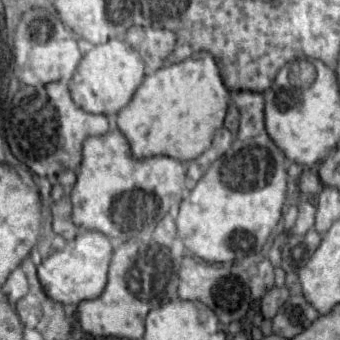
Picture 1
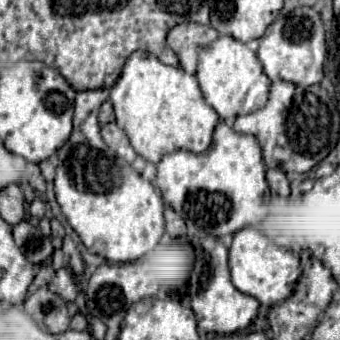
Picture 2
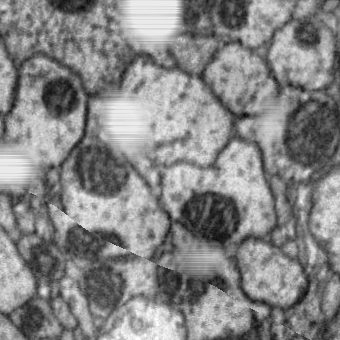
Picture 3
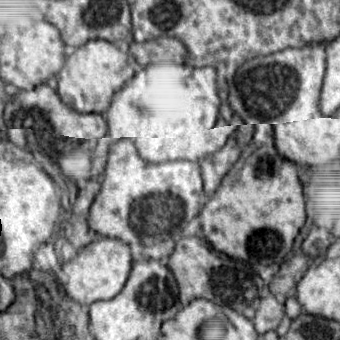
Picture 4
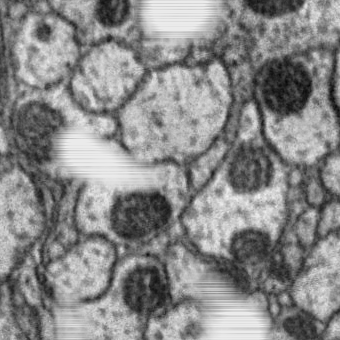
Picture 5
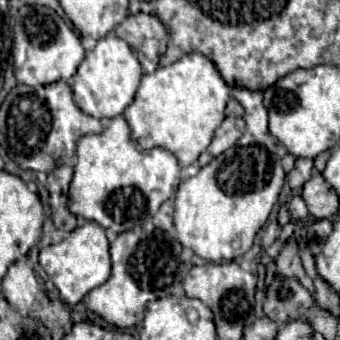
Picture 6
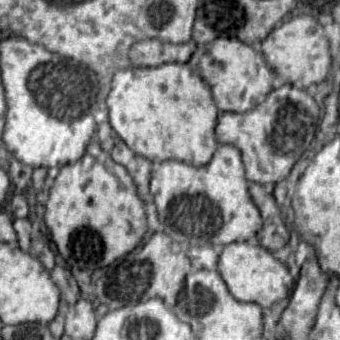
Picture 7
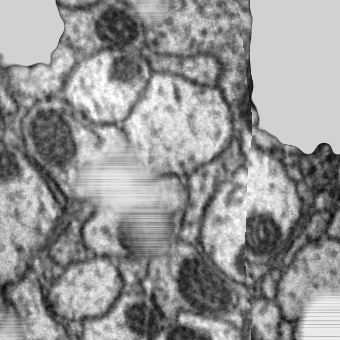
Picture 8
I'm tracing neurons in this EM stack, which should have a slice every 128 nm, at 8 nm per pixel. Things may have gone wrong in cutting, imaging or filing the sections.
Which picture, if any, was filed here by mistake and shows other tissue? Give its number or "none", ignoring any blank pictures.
none

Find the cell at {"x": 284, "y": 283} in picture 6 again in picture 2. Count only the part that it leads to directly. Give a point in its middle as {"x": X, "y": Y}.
{"x": 50, "y": 311}

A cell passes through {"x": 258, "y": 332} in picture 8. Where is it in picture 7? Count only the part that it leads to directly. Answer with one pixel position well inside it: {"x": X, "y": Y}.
{"x": 80, "y": 324}

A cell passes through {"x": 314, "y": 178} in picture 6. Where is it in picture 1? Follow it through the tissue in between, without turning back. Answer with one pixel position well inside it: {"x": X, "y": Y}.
{"x": 332, "y": 205}

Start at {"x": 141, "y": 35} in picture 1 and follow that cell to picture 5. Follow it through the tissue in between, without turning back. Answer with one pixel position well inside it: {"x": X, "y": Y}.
{"x": 172, "y": 48}

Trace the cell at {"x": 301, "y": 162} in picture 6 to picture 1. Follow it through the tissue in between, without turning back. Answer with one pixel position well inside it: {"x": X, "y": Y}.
{"x": 310, "y": 183}

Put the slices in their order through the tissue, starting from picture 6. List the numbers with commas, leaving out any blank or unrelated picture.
6, 2, 1, 3, 5, 4, 7, 8

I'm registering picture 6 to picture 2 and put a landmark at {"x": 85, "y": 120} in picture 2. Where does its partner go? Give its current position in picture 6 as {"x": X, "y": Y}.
{"x": 254, "y": 120}

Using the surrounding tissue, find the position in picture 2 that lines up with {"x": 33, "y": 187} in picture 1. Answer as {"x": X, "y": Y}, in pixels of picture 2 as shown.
{"x": 306, "y": 187}

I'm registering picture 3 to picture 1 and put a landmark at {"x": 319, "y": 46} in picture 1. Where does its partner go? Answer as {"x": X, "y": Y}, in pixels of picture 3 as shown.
{"x": 29, "y": 49}

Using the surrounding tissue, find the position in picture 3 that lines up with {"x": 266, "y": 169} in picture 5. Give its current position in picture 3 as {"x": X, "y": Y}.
{"x": 82, "y": 172}

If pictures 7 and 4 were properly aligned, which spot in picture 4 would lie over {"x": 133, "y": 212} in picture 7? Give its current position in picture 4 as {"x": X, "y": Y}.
{"x": 219, "y": 210}

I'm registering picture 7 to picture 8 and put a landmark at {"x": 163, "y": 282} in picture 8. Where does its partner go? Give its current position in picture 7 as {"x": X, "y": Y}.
{"x": 175, "y": 269}

